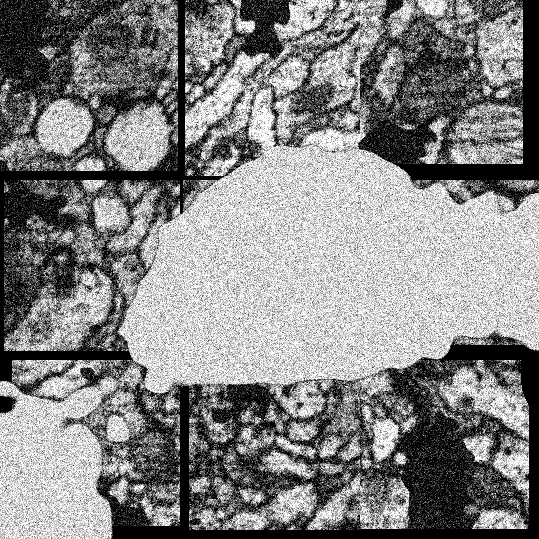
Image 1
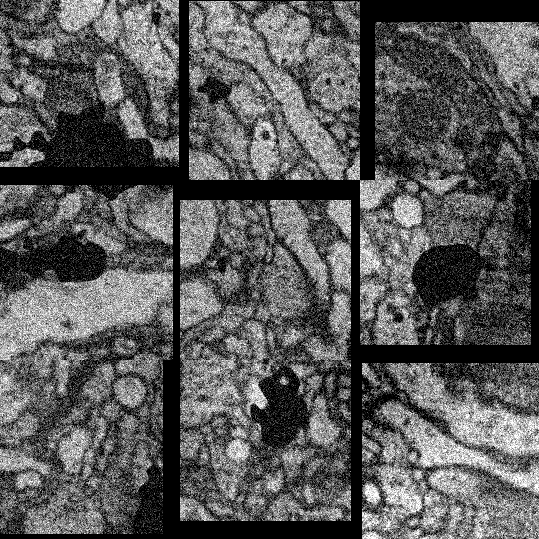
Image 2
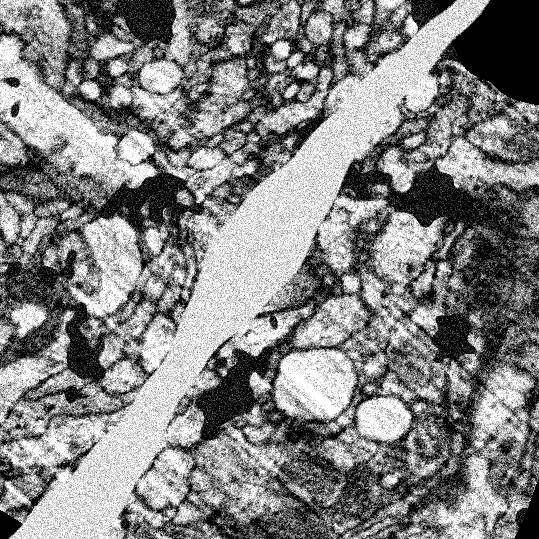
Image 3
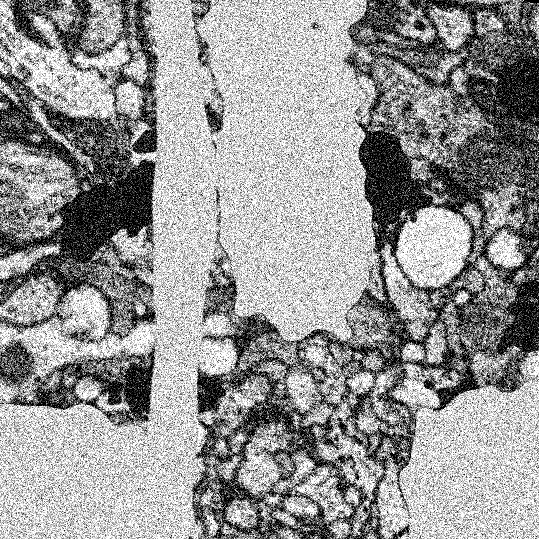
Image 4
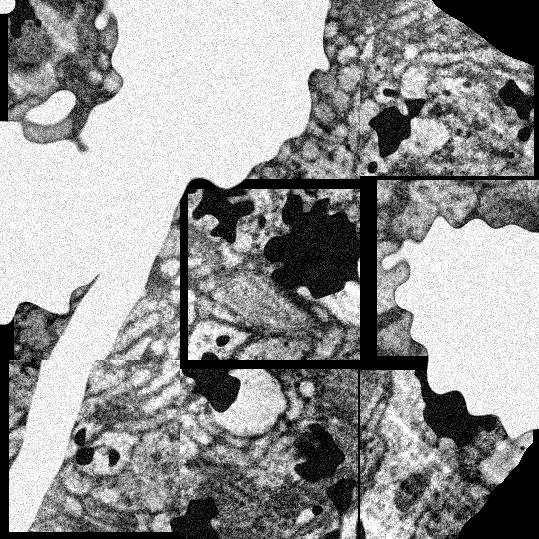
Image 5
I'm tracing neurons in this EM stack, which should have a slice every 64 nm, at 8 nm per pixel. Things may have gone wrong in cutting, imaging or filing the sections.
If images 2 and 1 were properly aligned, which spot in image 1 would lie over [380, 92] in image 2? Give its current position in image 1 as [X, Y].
[154, 25]

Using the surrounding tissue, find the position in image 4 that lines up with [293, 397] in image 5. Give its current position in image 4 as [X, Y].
[458, 279]

